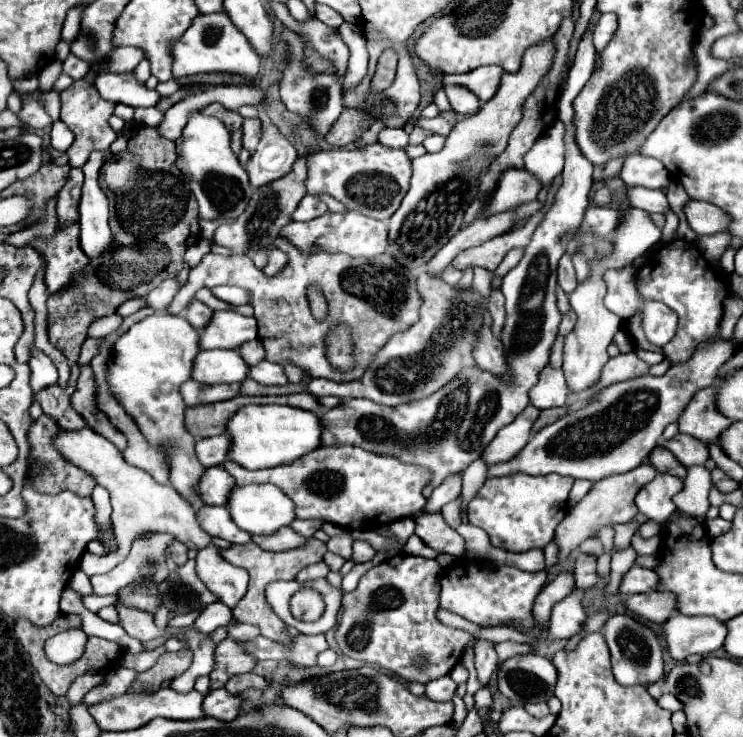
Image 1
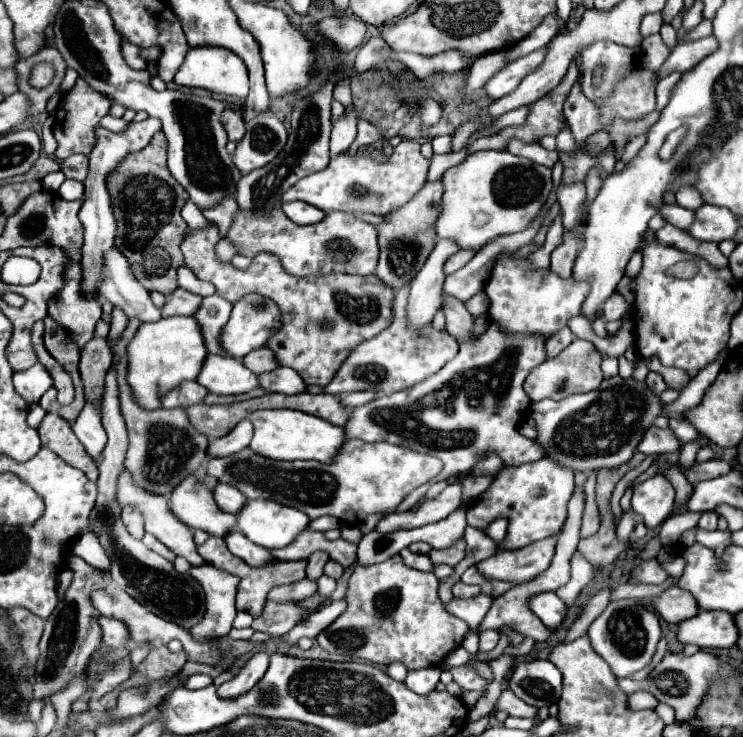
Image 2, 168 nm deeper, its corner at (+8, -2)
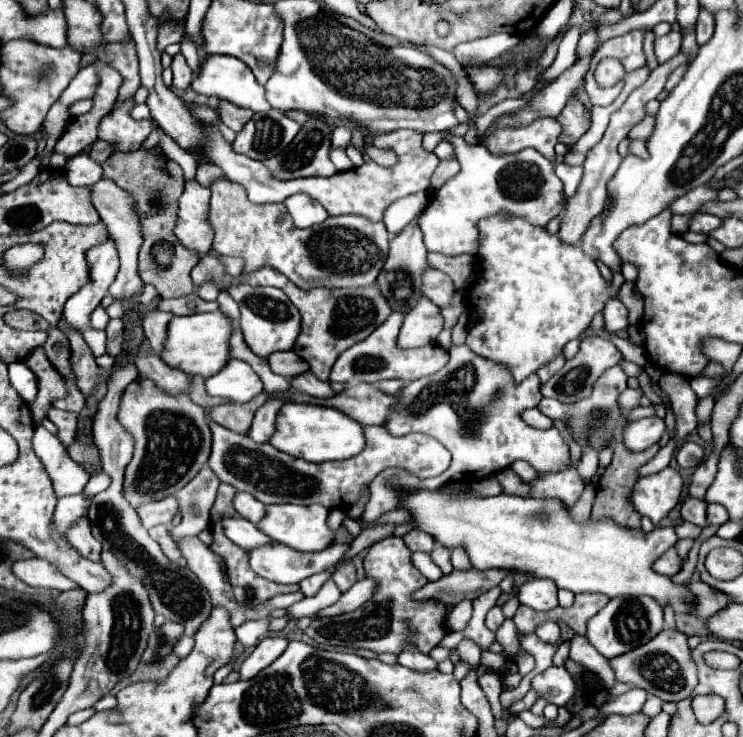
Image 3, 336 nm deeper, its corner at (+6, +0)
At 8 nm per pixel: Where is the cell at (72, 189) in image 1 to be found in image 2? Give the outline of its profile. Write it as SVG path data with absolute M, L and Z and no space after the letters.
M72 154L68 160L62 162L62 172L68 178L84 180L86 174L88 174L88 156L84 156L84 154Z

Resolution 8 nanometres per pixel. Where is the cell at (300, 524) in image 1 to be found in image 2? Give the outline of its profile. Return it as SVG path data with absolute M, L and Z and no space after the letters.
M320 516L320 518L310 522L310 530L326 532L326 530L332 530L332 528L340 528L340 520L336 520L332 516Z

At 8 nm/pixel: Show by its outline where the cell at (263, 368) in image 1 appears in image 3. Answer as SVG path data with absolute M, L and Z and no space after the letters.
M304 372L304 374L298 374L298 376L290 378L290 386L292 386L292 390L306 392L306 394L310 394L314 398L330 398L330 396L334 396L330 384L328 382L320 382L310 372Z

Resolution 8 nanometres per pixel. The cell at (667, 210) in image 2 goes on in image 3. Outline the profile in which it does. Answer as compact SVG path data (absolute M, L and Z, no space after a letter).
M696 212L690 216L690 230L692 232L702 232L708 234L710 230L720 226L720 218L714 214L704 214L704 212Z

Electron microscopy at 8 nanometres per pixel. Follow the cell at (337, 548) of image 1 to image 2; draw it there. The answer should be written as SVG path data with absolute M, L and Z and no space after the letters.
M314 552L310 558L308 558L308 568L306 568L306 576L308 580L318 580L322 574L324 574L324 564L328 562L328 554L324 552Z

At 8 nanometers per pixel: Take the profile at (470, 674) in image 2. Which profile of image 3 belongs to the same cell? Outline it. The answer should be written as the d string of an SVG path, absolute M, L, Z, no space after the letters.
M480 666L480 668L478 668L478 684L480 684L480 688L484 690L486 698L490 700L490 704L492 704L494 718L500 720L500 718L502 718L502 712L504 712L502 706L500 706L500 702L498 702L498 696L500 696L500 692L502 692L500 674L494 672L494 670L490 670L490 668L486 668L486 666Z

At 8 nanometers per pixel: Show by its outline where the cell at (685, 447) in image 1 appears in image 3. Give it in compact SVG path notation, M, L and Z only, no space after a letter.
M658 416L630 422L630 426L626 426L624 444L632 452L642 452L642 450L650 448L652 444L658 444L662 434L664 434L664 430L666 430L664 420L660 420Z

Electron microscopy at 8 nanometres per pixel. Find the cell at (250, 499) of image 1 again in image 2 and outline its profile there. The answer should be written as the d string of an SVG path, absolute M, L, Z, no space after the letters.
M248 500L238 514L238 530L264 548L284 548L310 524L304 512L274 500Z

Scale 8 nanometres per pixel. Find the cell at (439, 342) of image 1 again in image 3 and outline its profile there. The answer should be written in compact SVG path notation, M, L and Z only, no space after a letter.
M392 312L388 316L388 320L384 324L380 324L368 338L350 346L348 350L344 350L332 368L330 380L344 382L344 384L360 384L360 382L374 384L380 380L398 378L398 380L410 382L410 380L418 380L418 378L424 378L428 374L438 372L448 362L448 352L440 344L426 344L426 346L408 348L408 350L400 348L396 344L396 338L398 338L402 320L404 320L402 312Z

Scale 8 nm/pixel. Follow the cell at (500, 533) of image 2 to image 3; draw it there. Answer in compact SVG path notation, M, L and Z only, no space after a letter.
M420 490L420 492L414 492L410 496L404 498L402 506L406 506L414 518L414 522L418 524L420 530L432 534L440 544L444 544L446 548L454 548L454 546L464 546L468 556L470 556L470 562L474 568L478 570L486 570L486 568L506 568L506 570L518 570L518 572L528 572L532 574L534 578L550 578L556 582L558 588L566 588L574 594L582 594L582 592L600 592L600 594L606 594L608 598L614 598L618 594L634 594L634 596L652 596L654 600L658 600L660 604L674 604L674 602L682 602L684 606L690 604L692 600L692 594L686 590L686 586L676 586L672 584L670 578L666 576L660 576L652 570L652 562L662 554L666 552L666 542L678 542L678 536L674 532L674 526L656 526L652 532L634 532L634 530L626 530L610 520L600 520L600 522L592 522L588 520L584 526L578 526L572 518L570 518L570 512L558 502L558 500L534 500L534 498L522 498L522 496L506 496L506 494L498 494L498 496L490 496L490 498L464 498L464 496L456 496L456 494L440 494L440 492L430 492L430 490Z

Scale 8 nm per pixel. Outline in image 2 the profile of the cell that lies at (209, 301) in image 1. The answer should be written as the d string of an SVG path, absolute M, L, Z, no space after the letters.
M176 288L172 292L172 296L168 296L166 304L162 306L162 316L194 316L196 310L200 308L202 304L202 296L196 296L196 294L190 294L188 290L184 288Z

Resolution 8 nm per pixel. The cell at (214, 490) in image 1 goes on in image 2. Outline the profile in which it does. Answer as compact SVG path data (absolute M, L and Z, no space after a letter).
M216 484L214 498L216 498L218 508L224 512L230 512L230 514L240 512L240 508L244 508L244 500L246 500L246 496L238 488L232 488L228 484Z

